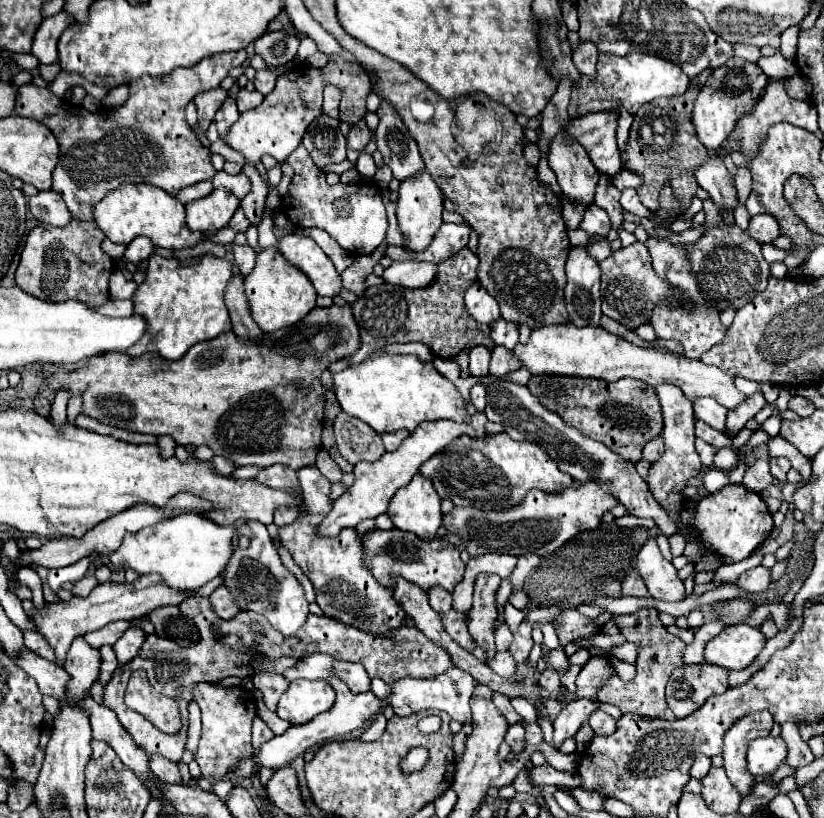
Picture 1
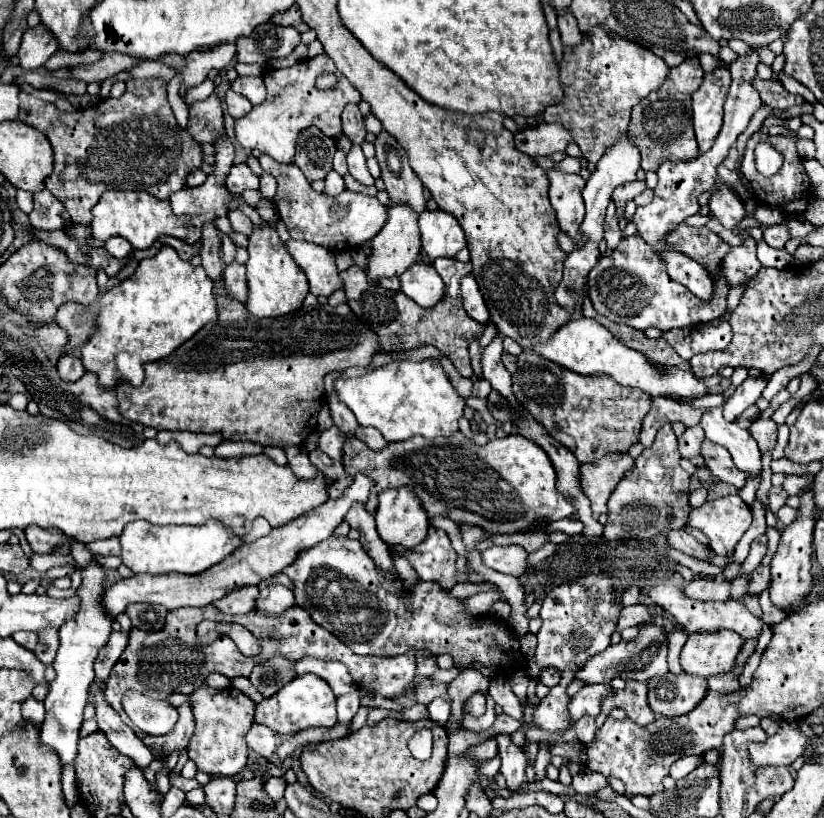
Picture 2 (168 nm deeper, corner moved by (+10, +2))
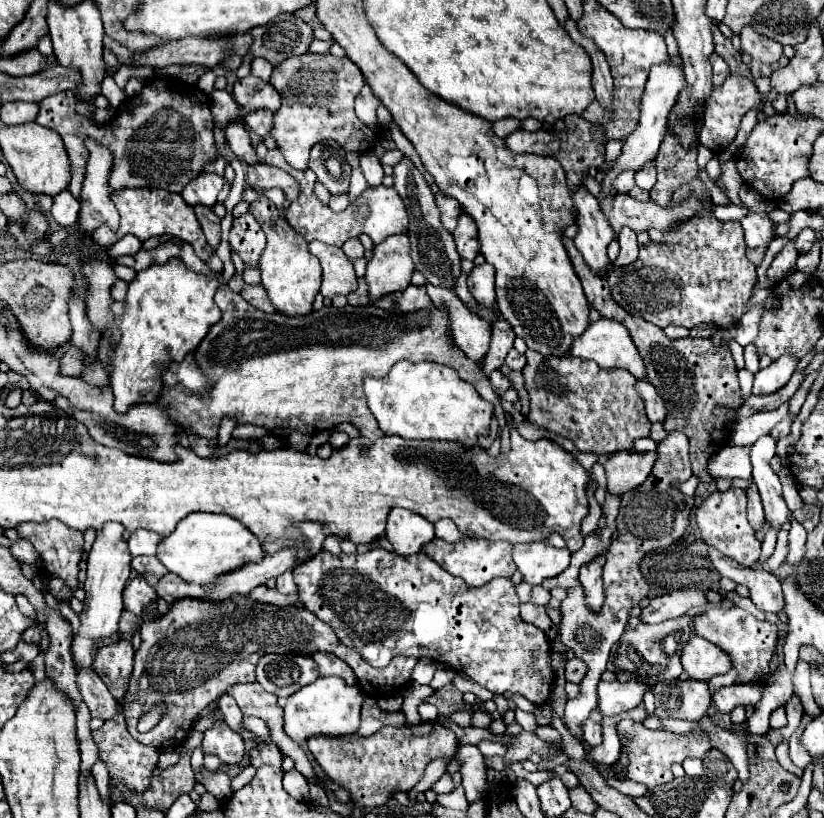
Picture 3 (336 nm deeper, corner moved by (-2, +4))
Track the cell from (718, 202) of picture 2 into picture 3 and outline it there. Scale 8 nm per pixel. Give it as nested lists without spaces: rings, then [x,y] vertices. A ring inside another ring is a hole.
[[[748,213],[740,225],[744,227],[748,247],[766,247],[774,237],[772,221],[766,213]]]

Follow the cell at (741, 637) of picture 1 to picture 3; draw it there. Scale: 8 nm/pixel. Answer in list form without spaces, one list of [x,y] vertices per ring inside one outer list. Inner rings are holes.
[[[692,635],[682,651],[682,665],[690,679],[708,681],[714,675],[728,673],[730,655],[726,655],[720,647],[714,647],[708,639]]]

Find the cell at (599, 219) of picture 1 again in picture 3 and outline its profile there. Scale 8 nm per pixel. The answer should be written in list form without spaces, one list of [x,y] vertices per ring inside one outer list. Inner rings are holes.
[[[668,63],[668,65],[654,65],[650,69],[650,77],[648,77],[648,83],[646,83],[646,91],[642,95],[642,107],[640,107],[640,119],[638,119],[638,127],[624,139],[622,143],[622,153],[620,157],[614,161],[614,167],[606,173],[606,177],[602,179],[602,191],[600,191],[600,203],[606,207],[610,203],[614,203],[614,197],[616,197],[616,189],[614,189],[614,181],[616,177],[622,173],[622,171],[640,171],[644,169],[646,163],[650,163],[656,153],[658,153],[658,147],[664,139],[664,131],[666,131],[666,125],[668,125],[668,115],[678,99],[678,93],[680,89],[686,87],[686,81],[684,81],[684,71],[680,65],[676,63]]]

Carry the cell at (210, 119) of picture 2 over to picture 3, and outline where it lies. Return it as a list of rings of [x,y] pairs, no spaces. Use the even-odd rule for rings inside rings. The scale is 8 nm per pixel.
[[[230,121],[224,129],[224,137],[226,137],[226,143],[228,147],[232,149],[232,153],[244,161],[244,163],[258,163],[258,157],[256,157],[256,151],[250,143],[250,137],[248,137],[248,131],[244,127],[242,121]]]

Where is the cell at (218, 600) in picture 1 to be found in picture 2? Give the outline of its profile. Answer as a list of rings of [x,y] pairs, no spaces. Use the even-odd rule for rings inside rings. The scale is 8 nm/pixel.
[[[246,587],[246,589],[240,589],[240,593],[228,593],[226,597],[222,597],[222,601],[216,601],[214,607],[228,615],[250,613],[256,609],[256,597],[258,597],[258,589]]]

